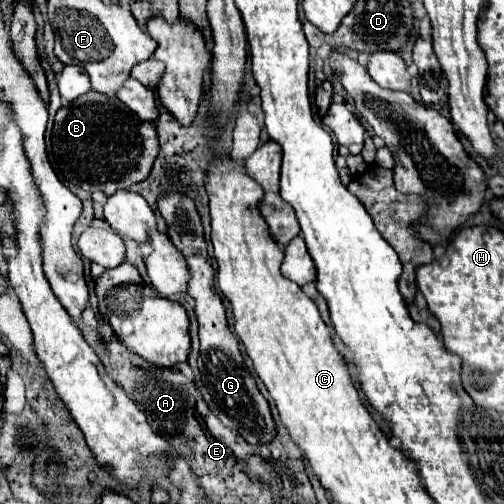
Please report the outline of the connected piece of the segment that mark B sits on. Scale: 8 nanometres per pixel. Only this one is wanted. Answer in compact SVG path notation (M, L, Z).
M95 90L57 112L51 142L55 164L67 182L81 190L101 190L109 196L145 180L159 154L153 122L139 120L119 98Z

